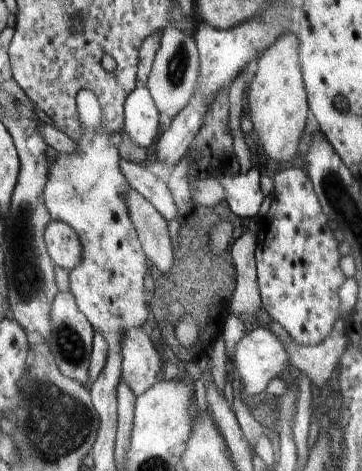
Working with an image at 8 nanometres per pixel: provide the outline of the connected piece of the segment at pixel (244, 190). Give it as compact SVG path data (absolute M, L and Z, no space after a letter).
M252 167L246 175L239 173L237 177L233 177L228 171L216 172L215 175L225 190L225 200L230 210L247 221L257 216L263 198L266 196L267 191L259 185L261 174L260 169Z

